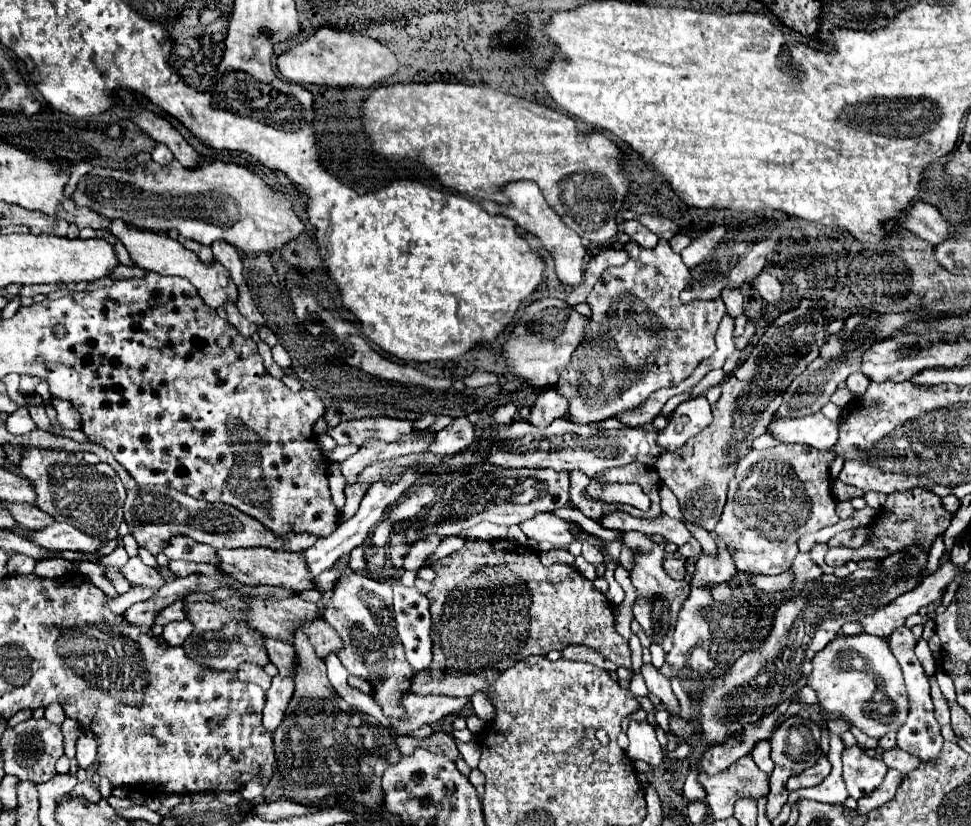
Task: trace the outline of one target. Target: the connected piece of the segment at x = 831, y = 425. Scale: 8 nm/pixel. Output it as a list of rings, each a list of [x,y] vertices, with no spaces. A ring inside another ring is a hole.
[[[814,413],[800,419],[780,419],[768,425],[768,433],[782,443],[802,443],[814,449],[832,449],[838,441],[840,423],[830,421],[824,413]]]

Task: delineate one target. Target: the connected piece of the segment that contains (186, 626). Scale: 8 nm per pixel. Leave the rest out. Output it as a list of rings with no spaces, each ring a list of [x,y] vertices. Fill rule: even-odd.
[[[182,619],[182,621],[172,621],[164,627],[164,633],[162,633],[162,639],[168,643],[168,645],[182,645],[182,641],[192,633],[192,623],[188,619]]]

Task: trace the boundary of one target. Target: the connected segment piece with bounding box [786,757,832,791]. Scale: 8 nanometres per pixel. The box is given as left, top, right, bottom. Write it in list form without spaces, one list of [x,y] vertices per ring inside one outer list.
[[[820,757],[814,767],[808,767],[802,773],[792,775],[786,783],[786,789],[796,791],[796,789],[802,789],[802,787],[814,787],[814,785],[824,781],[824,777],[830,773],[830,769],[832,769],[830,761],[826,757]]]

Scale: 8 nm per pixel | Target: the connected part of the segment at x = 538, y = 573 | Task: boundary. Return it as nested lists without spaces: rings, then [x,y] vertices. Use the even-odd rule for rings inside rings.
[[[478,541],[466,543],[460,551],[436,561],[432,569],[436,571],[436,579],[428,597],[434,657],[428,671],[420,671],[412,677],[412,685],[408,689],[412,695],[470,697],[476,691],[486,693],[490,671],[502,673],[508,665],[514,665],[528,655],[546,655],[550,649],[564,649],[572,643],[596,649],[618,667],[630,667],[630,647],[614,629],[612,603],[572,565],[544,567],[538,555],[526,545],[512,541]],[[484,579],[504,579],[504,583],[484,585]]]

